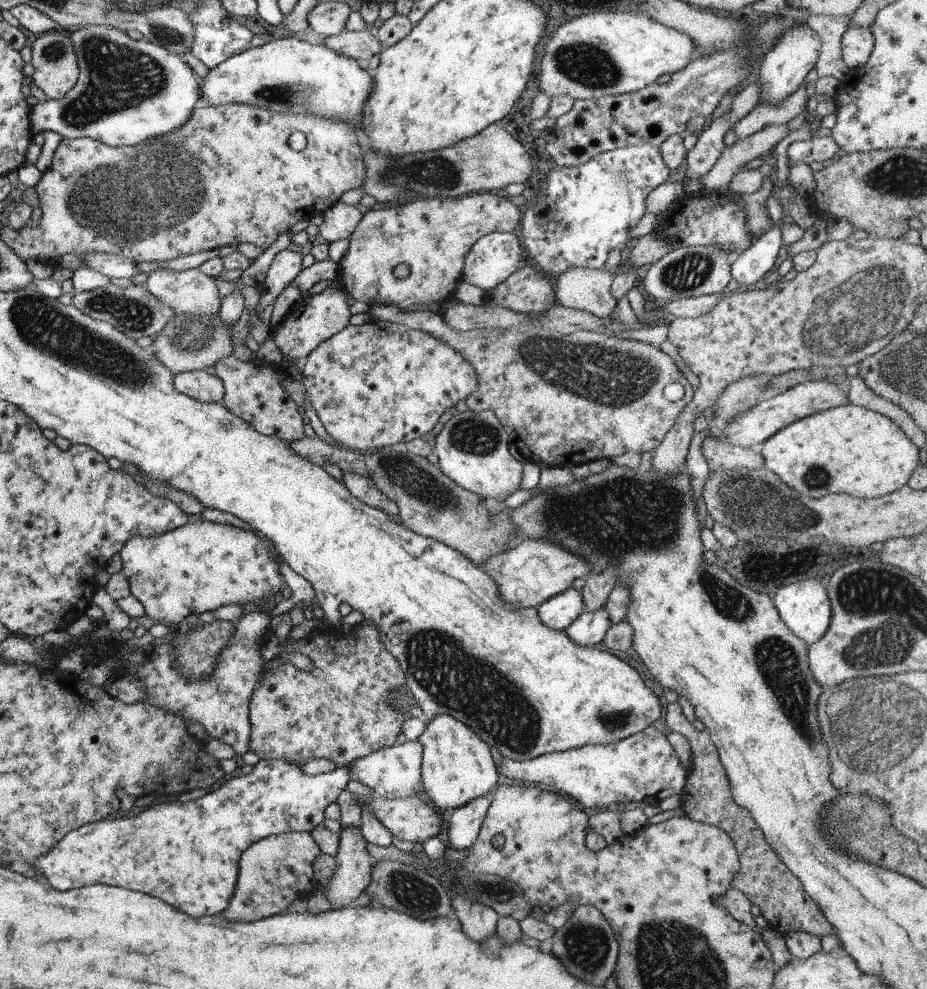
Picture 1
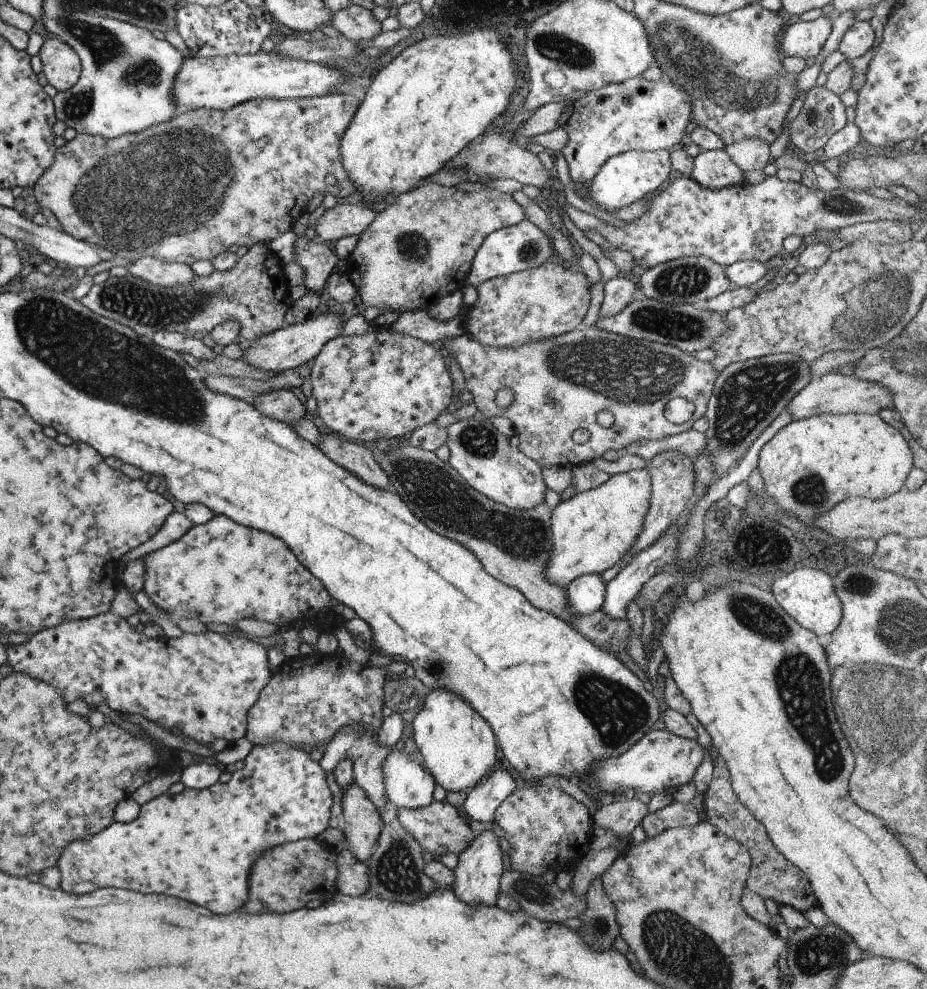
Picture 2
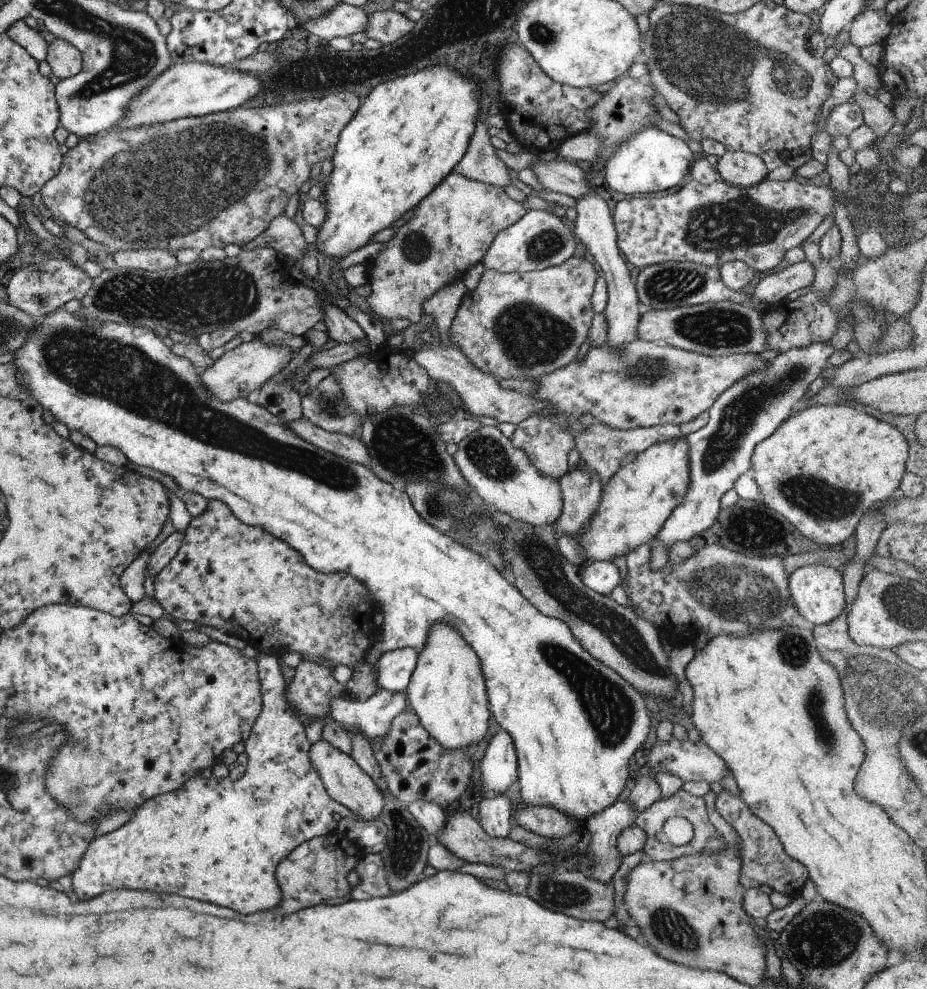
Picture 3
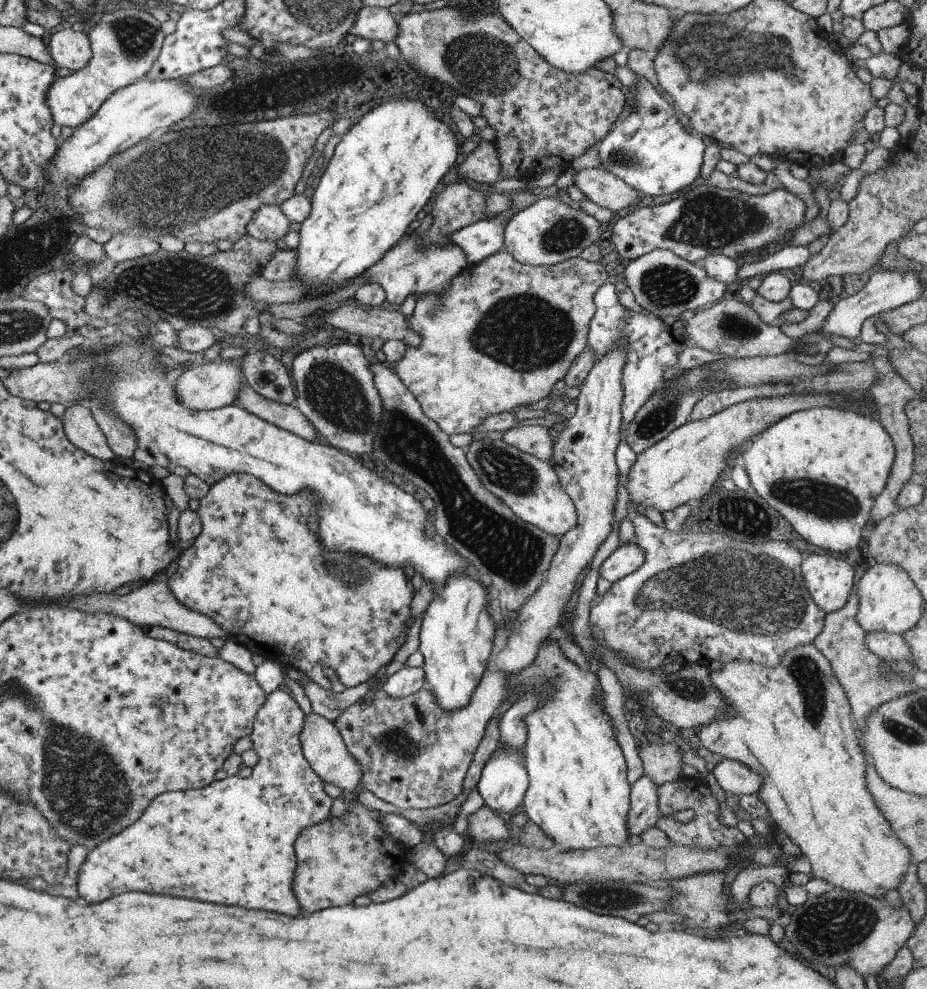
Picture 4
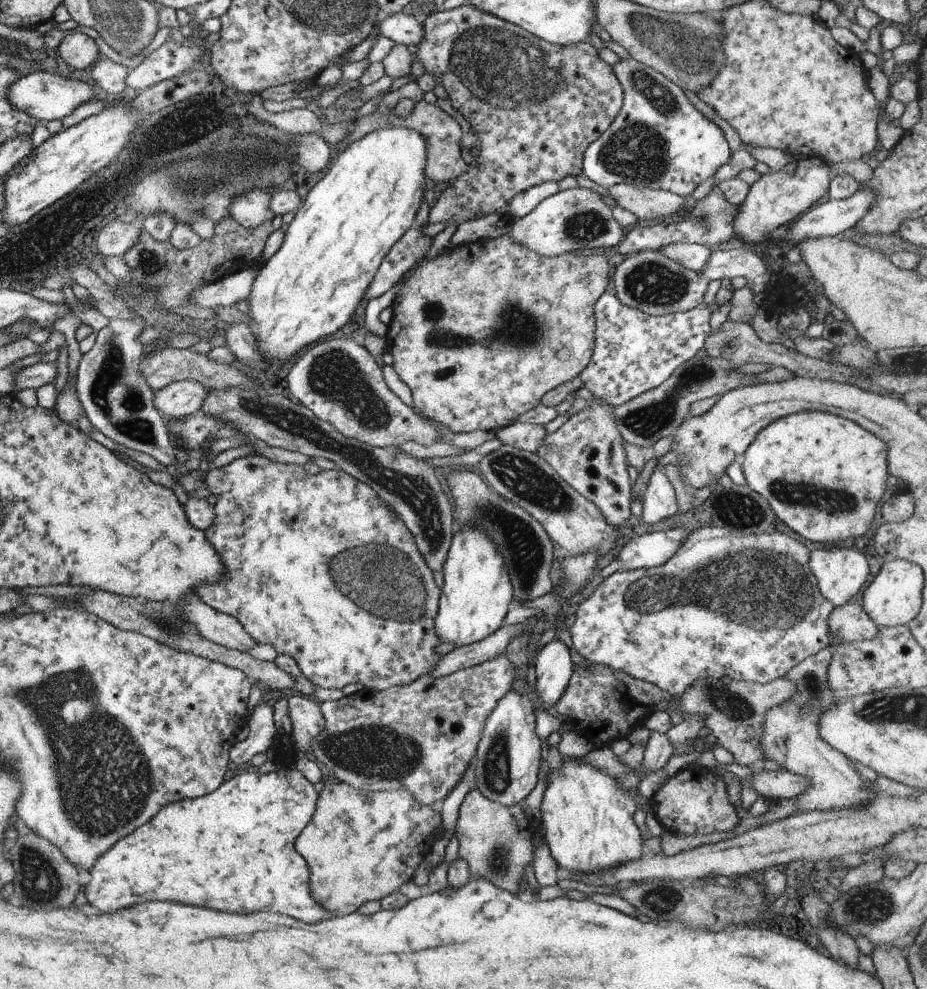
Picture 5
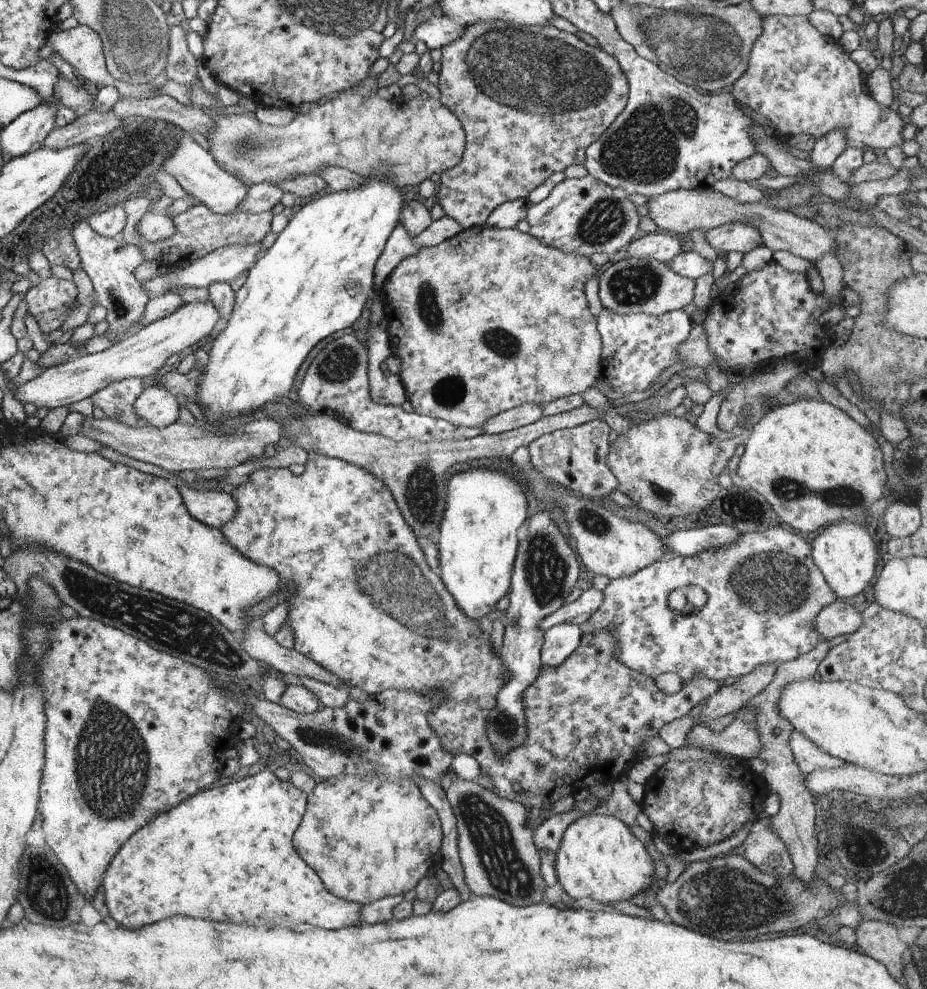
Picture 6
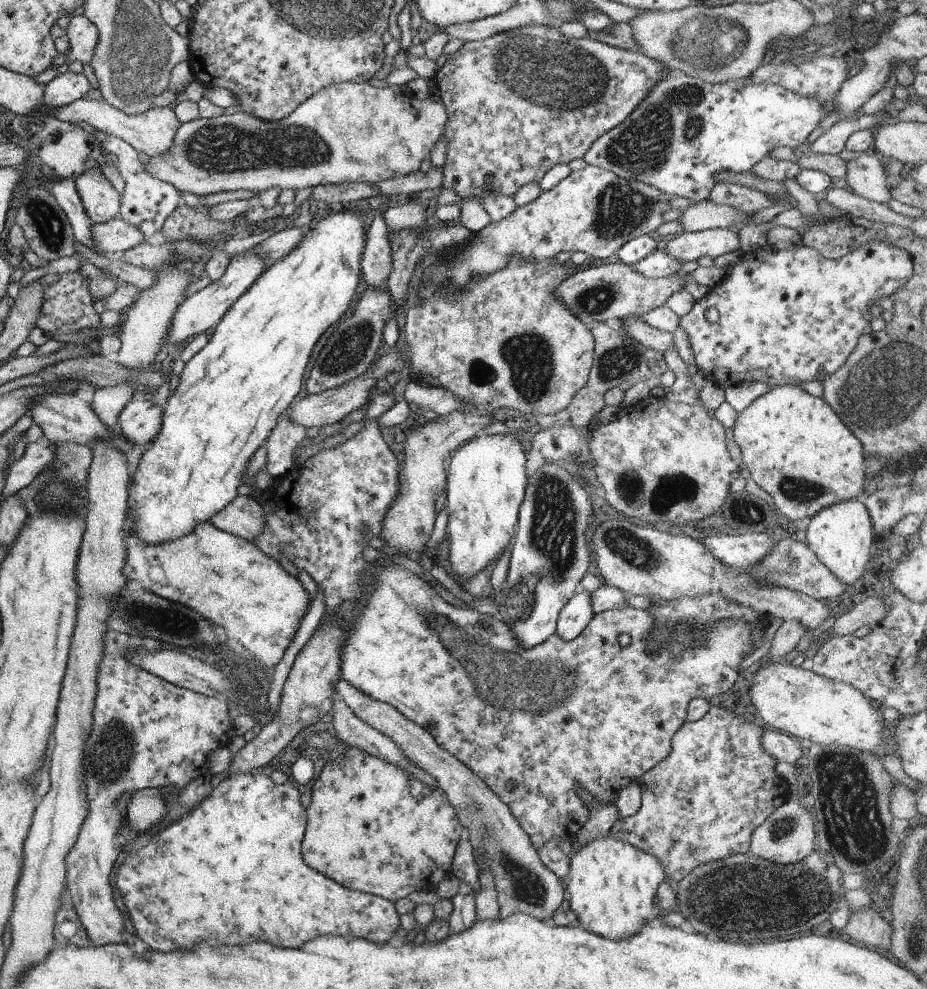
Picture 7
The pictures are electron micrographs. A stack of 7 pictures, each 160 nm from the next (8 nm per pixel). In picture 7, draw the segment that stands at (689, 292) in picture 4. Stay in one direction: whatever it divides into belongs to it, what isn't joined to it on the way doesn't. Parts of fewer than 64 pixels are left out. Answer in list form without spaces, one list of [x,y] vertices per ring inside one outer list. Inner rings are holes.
[[[613,262],[594,266],[586,264],[582,270],[567,276],[555,296],[575,318],[579,318],[583,324],[593,326],[597,323],[609,322],[614,323],[623,317],[632,317],[633,315],[642,315],[651,309],[660,307],[676,290],[684,289],[683,280],[688,278],[687,275],[703,286],[711,287],[712,284],[719,282],[724,270],[713,267],[697,267],[692,272],[686,274],[683,278],[673,279],[670,277],[647,278],[637,274],[631,265],[625,263]]]

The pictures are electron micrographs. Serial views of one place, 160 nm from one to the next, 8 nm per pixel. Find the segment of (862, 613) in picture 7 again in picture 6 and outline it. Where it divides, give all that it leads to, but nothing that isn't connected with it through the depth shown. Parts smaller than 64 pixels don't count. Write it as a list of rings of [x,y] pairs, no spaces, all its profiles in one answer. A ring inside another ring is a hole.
[[[827,639],[819,640],[806,653],[800,654],[793,660],[781,663],[772,676],[771,682],[759,693],[756,694],[743,707],[735,712],[735,719],[741,719],[741,712],[746,711],[746,706],[751,705],[756,712],[756,731],[759,733],[762,748],[752,757],[762,758],[767,762],[767,767],[761,773],[761,778],[768,784],[771,792],[779,795],[779,810],[770,817],[770,829],[779,837],[786,846],[788,855],[793,863],[792,874],[796,879],[808,885],[810,880],[817,875],[820,868],[817,864],[817,853],[815,853],[816,837],[813,828],[815,820],[815,800],[812,800],[810,792],[802,781],[802,772],[794,761],[788,740],[793,731],[792,726],[778,713],[776,709],[777,697],[781,689],[790,682],[806,679],[816,671],[816,666],[831,648]]]

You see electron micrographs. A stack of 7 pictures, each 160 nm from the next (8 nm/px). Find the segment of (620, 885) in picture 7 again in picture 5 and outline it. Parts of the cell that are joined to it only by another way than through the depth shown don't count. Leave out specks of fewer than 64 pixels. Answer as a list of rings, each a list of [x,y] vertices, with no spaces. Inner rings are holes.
[[[561,758],[561,772],[549,771],[549,784],[540,802],[540,825],[544,828],[543,840],[548,844],[551,858],[560,871],[575,875],[597,875],[600,871],[609,871],[619,865],[636,861],[646,851],[642,846],[641,836],[633,823],[633,812],[642,807],[649,810],[649,799],[632,797],[621,791],[614,777],[594,770],[591,766],[577,764],[573,758]]]

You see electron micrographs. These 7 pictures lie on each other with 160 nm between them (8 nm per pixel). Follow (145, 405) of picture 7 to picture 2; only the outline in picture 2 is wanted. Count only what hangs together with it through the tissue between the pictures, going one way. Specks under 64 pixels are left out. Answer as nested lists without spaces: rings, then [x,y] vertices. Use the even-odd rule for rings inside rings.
[[[319,309],[306,322],[297,325],[285,325],[281,329],[275,329],[266,335],[257,337],[248,348],[242,352],[243,362],[259,368],[259,370],[267,370],[267,372],[280,373],[287,369],[294,369],[306,362],[321,350],[321,347],[333,337],[336,337],[342,327],[339,324],[340,316]]]

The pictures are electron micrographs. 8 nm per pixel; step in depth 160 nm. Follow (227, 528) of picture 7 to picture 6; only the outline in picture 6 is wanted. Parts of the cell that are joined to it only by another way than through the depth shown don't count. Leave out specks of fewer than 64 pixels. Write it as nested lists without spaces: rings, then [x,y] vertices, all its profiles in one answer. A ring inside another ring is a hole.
[[[177,481],[187,512],[199,522],[210,527],[227,524],[236,515],[236,500],[222,490],[195,491],[183,486],[185,482]]]

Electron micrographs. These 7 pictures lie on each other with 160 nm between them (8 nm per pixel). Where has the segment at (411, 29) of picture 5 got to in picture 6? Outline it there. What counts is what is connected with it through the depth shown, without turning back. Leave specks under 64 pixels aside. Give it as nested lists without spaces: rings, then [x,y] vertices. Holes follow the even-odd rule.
[[[431,16],[427,21],[418,24],[415,28],[411,41],[418,40],[425,44],[426,48],[443,48],[447,43],[458,39],[464,33],[464,25],[458,25],[449,17]]]

